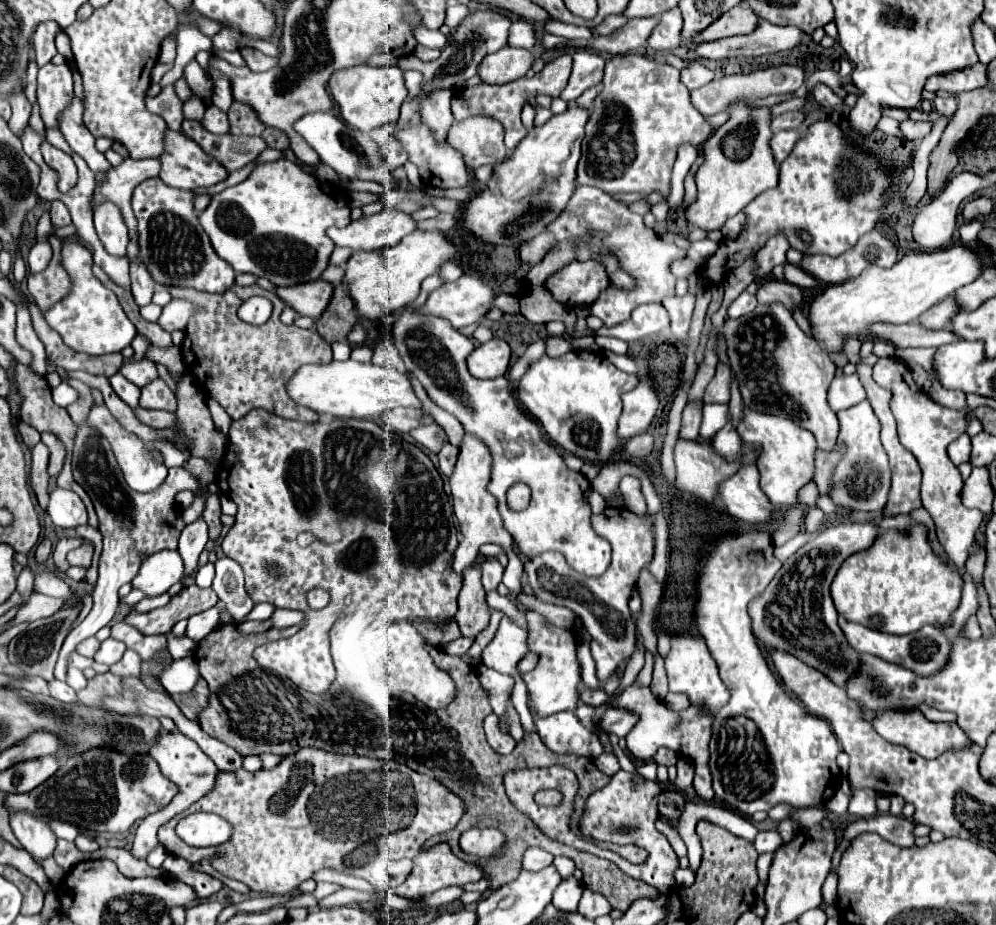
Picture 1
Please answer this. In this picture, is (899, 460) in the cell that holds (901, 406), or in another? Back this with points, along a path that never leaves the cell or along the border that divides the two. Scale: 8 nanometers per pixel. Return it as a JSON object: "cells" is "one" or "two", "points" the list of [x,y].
{"cells":"two","points":[[873,379],[883,389],[889,390],[889,393],[891,393],[889,407],[897,422],[899,439],[914,454],[922,469],[921,494]]}

